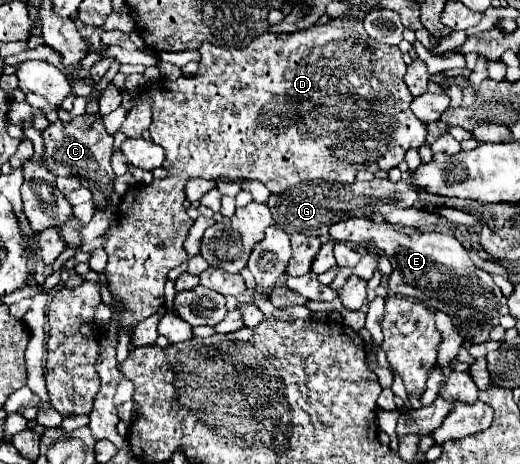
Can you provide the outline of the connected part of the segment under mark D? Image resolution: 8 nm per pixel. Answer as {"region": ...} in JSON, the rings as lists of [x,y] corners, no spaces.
{"region":[[[352,16],[350,18],[336,18],[328,24],[316,24],[314,28],[310,30],[302,30],[302,32],[292,32],[292,34],[262,34],[260,38],[256,38],[254,42],[250,42],[246,48],[224,48],[224,46],[214,46],[210,42],[202,42],[202,46],[198,48],[202,60],[200,60],[200,68],[198,68],[198,74],[190,76],[190,78],[184,78],[180,76],[178,80],[160,80],[156,82],[152,88],[146,90],[146,94],[150,96],[152,100],[152,124],[150,124],[150,140],[156,142],[158,146],[164,148],[164,154],[166,154],[166,160],[164,160],[164,168],[168,170],[168,176],[164,180],[152,180],[148,186],[134,186],[130,188],[122,200],[120,200],[120,206],[118,206],[118,226],[110,228],[108,230],[108,240],[106,240],[106,254],[108,254],[108,264],[106,264],[106,278],[108,278],[108,290],[110,290],[110,296],[114,300],[114,314],[112,318],[100,326],[100,336],[102,336],[102,354],[98,356],[98,362],[94,364],[96,370],[98,370],[98,376],[102,380],[100,384],[100,390],[94,398],[94,408],[90,412],[90,430],[94,434],[96,440],[110,440],[116,448],[124,448],[126,446],[126,440],[116,432],[116,424],[118,424],[118,406],[126,400],[132,400],[132,394],[134,394],[134,386],[128,378],[124,378],[124,374],[116,368],[118,360],[116,360],[116,344],[118,344],[118,330],[120,328],[126,328],[126,330],[134,330],[138,322],[142,322],[144,318],[152,316],[158,312],[158,308],[162,306],[164,302],[164,282],[166,282],[166,276],[172,268],[180,266],[184,260],[186,260],[186,252],[182,248],[182,242],[186,240],[188,236],[188,230],[190,226],[194,224],[194,220],[186,214],[186,208],[182,208],[182,202],[186,200],[186,194],[184,194],[184,186],[186,186],[186,180],[190,176],[202,176],[206,180],[218,180],[218,178],[230,178],[230,180],[248,180],[248,178],[254,178],[254,180],[260,180],[262,184],[268,186],[268,190],[272,194],[280,194],[284,192],[288,186],[292,184],[298,184],[298,182],[306,182],[306,180],[338,180],[342,184],[352,184],[354,182],[354,176],[358,170],[370,170],[370,172],[376,172],[376,170],[390,170],[390,168],[396,168],[402,160],[404,160],[404,154],[406,150],[410,148],[420,148],[426,140],[426,126],[414,116],[414,112],[410,110],[410,102],[412,102],[412,94],[404,82],[404,74],[406,74],[406,64],[402,60],[402,52],[398,50],[398,46],[388,46],[388,44],[382,44],[382,42],[376,42],[372,40],[364,26],[360,22],[356,22]]]}

